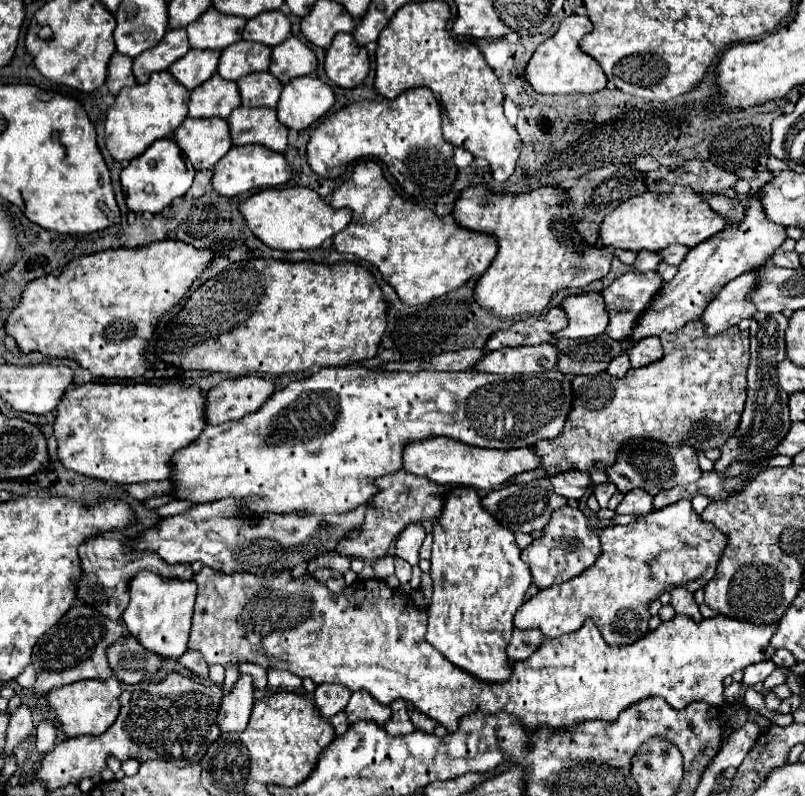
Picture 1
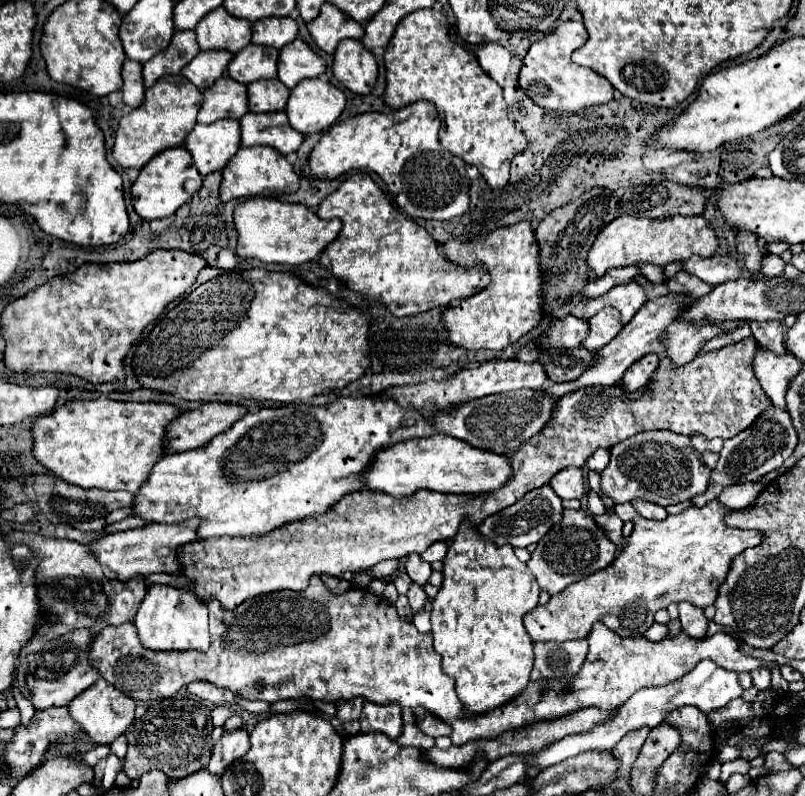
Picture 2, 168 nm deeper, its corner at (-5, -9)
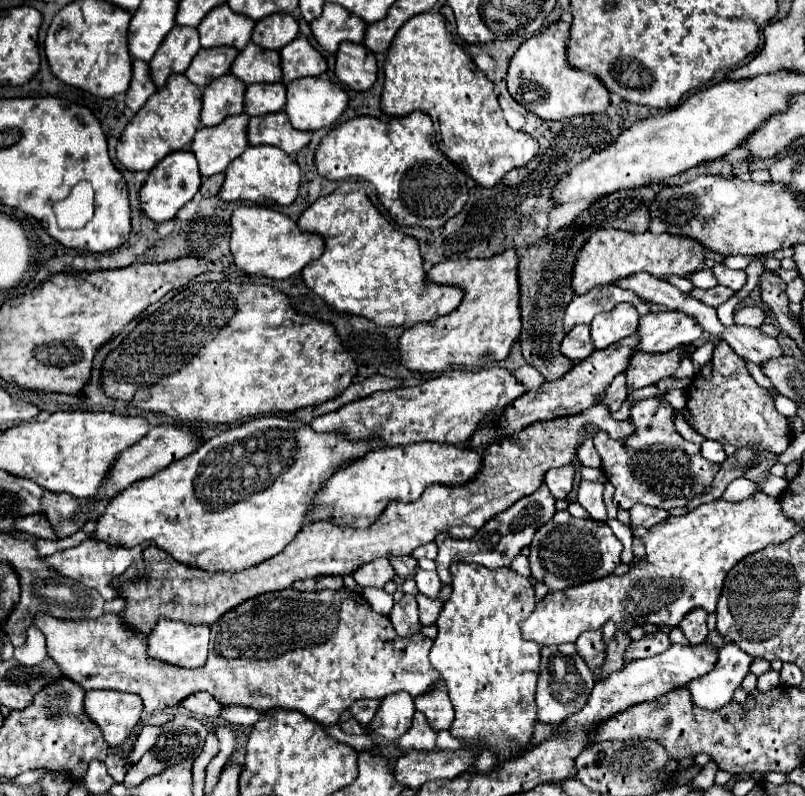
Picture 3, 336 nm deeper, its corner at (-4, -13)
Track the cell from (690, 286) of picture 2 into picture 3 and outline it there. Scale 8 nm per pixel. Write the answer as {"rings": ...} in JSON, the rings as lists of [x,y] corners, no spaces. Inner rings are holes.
{"rings":[[[715,286],[715,288],[711,288],[711,290],[699,290],[699,288],[695,288],[695,290],[691,292],[693,298],[697,298],[697,300],[701,300],[703,304],[713,306],[713,308],[719,308],[719,306],[721,306],[723,302],[727,302],[733,294],[735,294],[735,292],[733,292],[731,288],[723,288],[723,286]]]}

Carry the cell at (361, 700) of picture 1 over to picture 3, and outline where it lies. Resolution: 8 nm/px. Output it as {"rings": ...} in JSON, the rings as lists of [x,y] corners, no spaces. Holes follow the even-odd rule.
{"rings":[[[397,692],[383,698],[381,708],[369,726],[377,736],[397,740],[411,726],[413,714],[415,714],[413,698],[407,696],[407,692]]]}

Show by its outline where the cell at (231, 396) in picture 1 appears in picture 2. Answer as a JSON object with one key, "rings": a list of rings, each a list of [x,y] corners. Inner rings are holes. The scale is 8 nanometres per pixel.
{"rings":[[[204,402],[196,410],[180,414],[166,432],[166,452],[184,452],[194,450],[220,432],[226,432],[236,420],[248,414],[248,408],[242,404],[228,402]]]}

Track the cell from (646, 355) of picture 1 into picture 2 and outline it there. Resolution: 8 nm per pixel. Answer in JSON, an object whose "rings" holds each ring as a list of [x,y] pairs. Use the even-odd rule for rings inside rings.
{"rings":[[[648,354],[644,358],[640,358],[636,364],[632,364],[632,368],[628,368],[628,372],[622,376],[624,382],[624,390],[626,392],[634,392],[640,390],[648,384],[650,376],[654,374],[654,370],[658,368],[658,354]]]}

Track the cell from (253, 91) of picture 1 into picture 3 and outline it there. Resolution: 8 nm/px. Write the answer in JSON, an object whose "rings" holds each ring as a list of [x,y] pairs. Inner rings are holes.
{"rings":[[[281,82],[247,86],[245,112],[249,116],[281,112],[283,106],[285,106],[285,86]]]}

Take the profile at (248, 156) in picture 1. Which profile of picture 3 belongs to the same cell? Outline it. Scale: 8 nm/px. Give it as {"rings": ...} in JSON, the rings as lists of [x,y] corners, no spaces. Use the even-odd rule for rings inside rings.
{"rings":[[[247,146],[247,150],[235,158],[225,170],[225,182],[219,198],[225,202],[255,202],[255,204],[279,204],[287,206],[297,198],[299,190],[299,166],[283,150],[275,146]]]}

